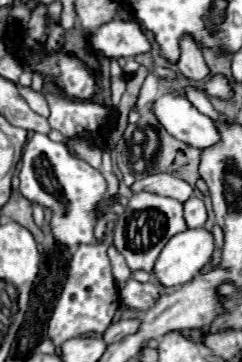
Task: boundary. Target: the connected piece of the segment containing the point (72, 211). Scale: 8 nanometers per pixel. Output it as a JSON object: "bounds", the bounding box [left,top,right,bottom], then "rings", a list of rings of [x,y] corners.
{"bounds":[20,134,106,244],"rings":[[[34,134],[22,152],[20,192],[30,200],[52,210],[52,236],[56,242],[72,244],[96,244],[94,224],[98,218],[98,204],[106,194],[106,180],[100,170],[92,168],[82,158],[74,156],[66,144],[52,142],[46,134]]]}

